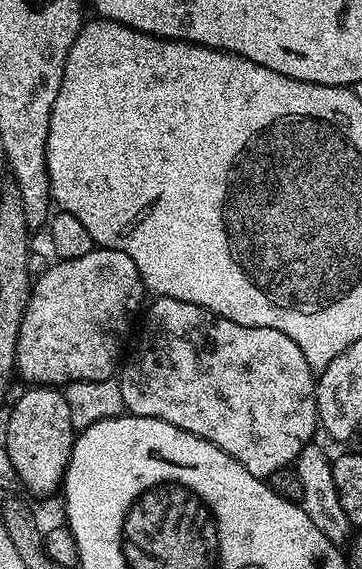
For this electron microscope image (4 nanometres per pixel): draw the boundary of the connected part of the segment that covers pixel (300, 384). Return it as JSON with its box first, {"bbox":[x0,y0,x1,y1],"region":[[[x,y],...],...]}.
{"bbox":[117,297,319,480],"region":[[[158,297],[153,302],[154,304],[150,308],[148,308],[149,306],[145,308],[145,311],[147,310],[146,320],[142,323],[142,332],[138,335],[138,344],[135,345],[134,352],[130,355],[130,360],[128,360],[128,355],[128,358],[120,367],[120,378],[117,382],[120,393],[123,394],[125,410],[131,415],[156,417],[160,421],[168,421],[172,425],[176,425],[180,429],[184,429],[212,445],[224,449],[224,453],[228,453],[228,457],[240,461],[240,465],[244,465],[244,469],[248,469],[248,473],[252,473],[252,477],[257,479],[269,480],[270,475],[276,473],[276,469],[284,469],[291,466],[297,460],[301,451],[315,438],[314,427],[316,431],[316,428],[319,426],[318,406],[314,400],[316,371],[315,368],[308,365],[304,353],[300,353],[296,341],[292,341],[292,337],[280,333],[280,329],[236,325],[236,321],[228,321],[224,317],[220,317],[200,305],[192,305],[188,301],[176,301],[175,299]]]}

